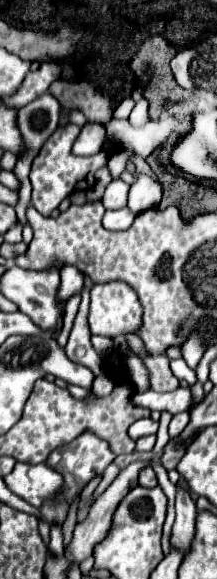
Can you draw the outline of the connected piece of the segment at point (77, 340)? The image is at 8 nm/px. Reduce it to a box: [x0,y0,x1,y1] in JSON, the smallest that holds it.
[65,276,105,376]

